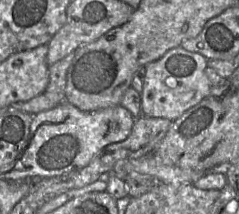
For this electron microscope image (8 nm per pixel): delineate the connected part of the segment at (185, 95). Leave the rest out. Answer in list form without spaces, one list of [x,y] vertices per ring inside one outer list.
[[[178,46],[167,51],[160,59],[148,63],[145,66],[141,92],[142,115],[174,121],[206,98],[212,89],[210,80],[205,74],[208,61],[201,54],[189,52]]]

